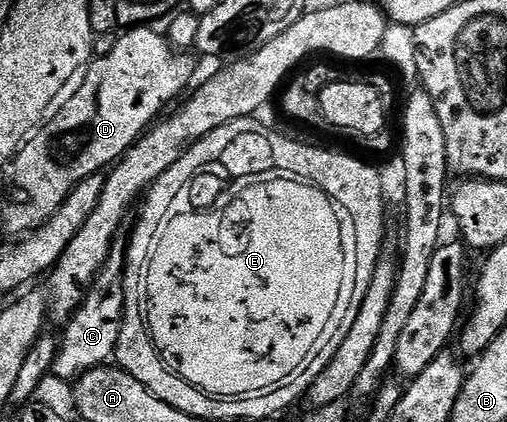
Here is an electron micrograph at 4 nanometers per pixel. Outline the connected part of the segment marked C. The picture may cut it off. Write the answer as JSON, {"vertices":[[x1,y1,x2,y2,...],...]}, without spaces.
{"vertices":[[114,245,103,268,95,276,91,288,73,317,64,323,65,335,60,335,57,359,52,377,76,380,96,366,106,365,116,355,121,325,125,319,125,256,124,245]]}

